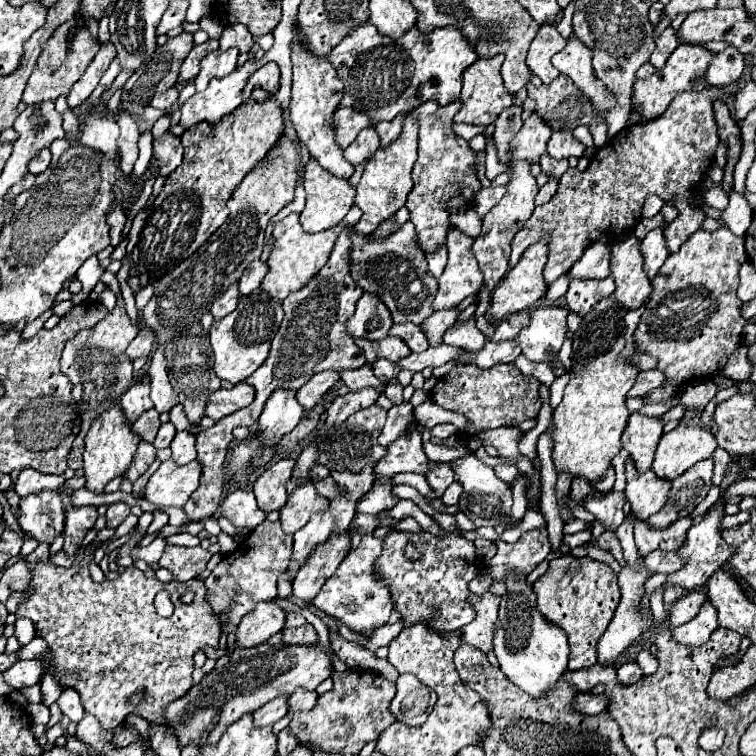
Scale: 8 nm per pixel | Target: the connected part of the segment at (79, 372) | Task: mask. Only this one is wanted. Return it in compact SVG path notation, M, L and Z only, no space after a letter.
M117 298L117 306L111 314L107 314L97 326L89 330L81 330L69 344L65 344L63 356L61 356L61 372L71 380L73 384L73 400L77 404L77 410L83 410L81 418L81 430L73 440L73 448L69 452L69 468L77 470L83 464L83 446L85 446L85 434L91 428L91 422L111 406L119 402L123 392L131 386L131 360L125 356L125 348L129 342L137 336L139 328L131 324L129 316L125 314L123 298Z

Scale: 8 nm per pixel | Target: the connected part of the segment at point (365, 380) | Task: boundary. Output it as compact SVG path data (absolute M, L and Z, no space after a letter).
M365 364L357 370L343 370L343 372L339 372L339 376L349 390L363 390L363 388L369 388L369 386L375 388L377 392L385 390L385 382L373 374L369 364Z

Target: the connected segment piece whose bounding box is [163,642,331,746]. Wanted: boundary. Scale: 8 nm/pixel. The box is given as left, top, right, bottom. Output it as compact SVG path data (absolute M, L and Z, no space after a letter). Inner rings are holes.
M261 644L251 650L235 648L235 652L229 656L229 662L217 670L213 668L211 672L205 674L205 678L199 684L193 684L191 690L173 700L171 704L165 706L163 718L165 726L173 732L173 736L179 740L181 746L187 746L191 742L201 742L203 734L207 736L207 744L217 744L221 734L239 718L245 714L255 712L263 704L271 702L277 696L291 696L297 688L307 688L315 690L323 680L327 680L331 674L331 660L325 654L325 648L315 644L315 646L271 646L271 644ZM213 718L217 718L217 724L213 730L209 726L213 724Z

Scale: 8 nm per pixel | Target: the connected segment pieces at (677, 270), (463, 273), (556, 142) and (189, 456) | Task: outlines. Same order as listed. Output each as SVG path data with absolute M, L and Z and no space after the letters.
M729 228L695 232L679 252L669 254L651 282L651 298L633 334L637 350L657 358L657 370L665 374L663 386L643 396L645 404L673 400L697 372L717 374L721 362L725 368L729 356L741 346L741 330L747 324L741 316L743 302L737 298L739 268L743 262L747 262L745 240Z
M451 230L447 236L447 268L439 278L439 292L433 300L435 310L449 310L467 296L473 296L483 286L483 276L471 252L473 238L461 230Z
M571 130L553 132L551 140L547 142L547 154L555 160L561 158L581 158L585 154L585 146L573 138Z
M177 432L173 442L171 442L171 452L173 452L173 460L179 466L189 464L197 456L197 452L195 452L195 436L191 432Z

